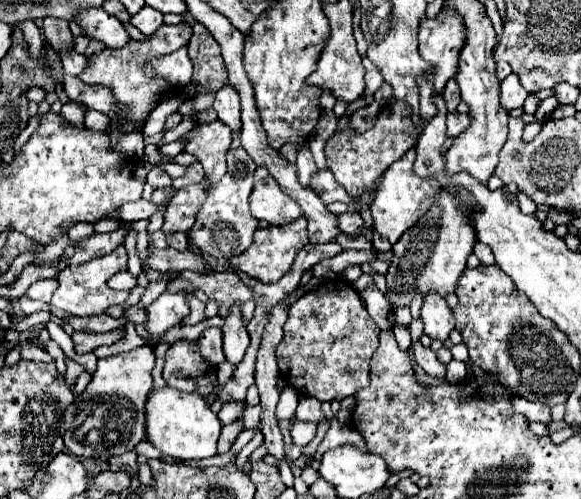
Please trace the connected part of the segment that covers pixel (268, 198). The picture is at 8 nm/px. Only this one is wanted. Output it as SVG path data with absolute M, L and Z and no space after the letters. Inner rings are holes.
M258 167L254 173L250 211L256 219L270 225L288 225L304 215L300 205L278 187L274 177L264 167Z

